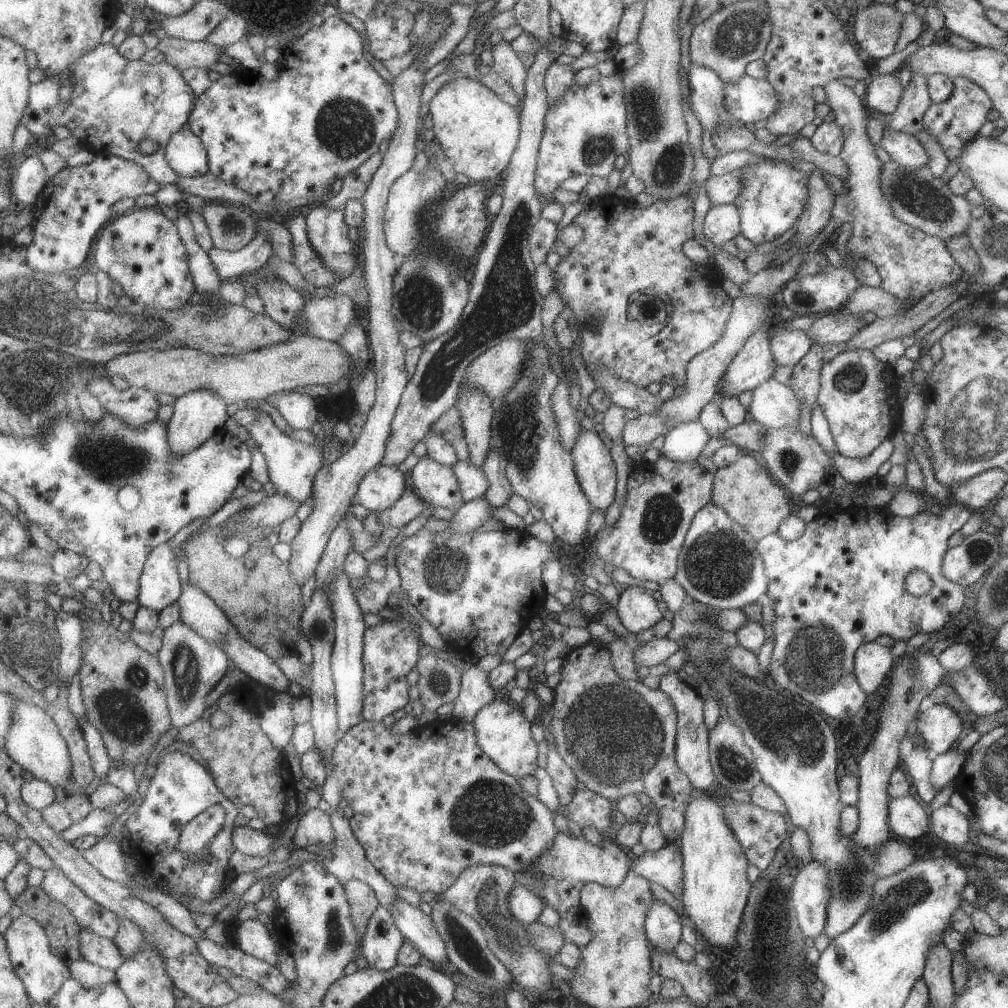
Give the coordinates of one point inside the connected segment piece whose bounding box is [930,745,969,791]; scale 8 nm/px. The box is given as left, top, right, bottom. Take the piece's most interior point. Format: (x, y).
(946, 767)

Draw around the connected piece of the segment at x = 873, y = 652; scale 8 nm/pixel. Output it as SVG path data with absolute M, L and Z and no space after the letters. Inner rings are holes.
M878 642L862 644L855 652L855 675L866 694L876 692L895 665L890 647Z

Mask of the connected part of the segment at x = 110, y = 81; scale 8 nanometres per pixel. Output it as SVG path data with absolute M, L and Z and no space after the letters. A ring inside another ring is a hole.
M105 43L100 44L96 50L84 54L72 68L76 90L70 102L66 102L61 96L64 90L64 80L58 76L50 76L40 83L33 83L31 101L22 123L32 132L42 138L43 141L53 141L53 130L59 126L68 128L81 144L90 148L98 156L116 155L138 164L142 164L163 186L177 184L181 178L180 173L172 166L168 158L168 146L176 132L180 132L191 121L192 113L196 108L197 94L192 85L184 78L184 73L178 66L166 61L160 64L148 64L144 60L132 61L124 56L118 46ZM144 140L154 140L158 143L158 150L150 155L142 152Z

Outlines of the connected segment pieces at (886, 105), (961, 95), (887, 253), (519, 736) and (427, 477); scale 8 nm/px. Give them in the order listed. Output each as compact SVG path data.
M897 73L874 75L867 84L865 98L870 109L874 108L878 113L886 114L887 117L896 112L904 94L904 88L898 77Z
M955 77L952 82L954 88L952 96L940 103L932 103L924 115L924 129L928 130L940 144L940 150L946 154L948 160L960 156L966 142L976 138L978 130L988 121L988 112L993 107L993 100L972 80Z
M841 79L830 80L824 90L831 108L830 118L844 132L844 146L839 155L848 166L848 178L842 180L847 191L835 195L832 214L840 224L849 223L852 226L845 251L862 260L870 260L881 276L882 290L898 300L920 300L942 286L955 285L965 278L963 268L954 260L945 241L898 220L892 214L888 198L882 194L880 186L882 162L875 155L876 145L870 142L866 131L871 116L862 100L852 88L844 86Z
M496 700L476 716L475 726L479 733L480 744L496 764L520 780L526 776L536 776L541 767L540 744L534 736L534 723L528 720L522 708L516 708L506 700Z
M428 455L422 458L412 471L418 494L430 506L442 506L459 511L466 503L463 484L454 466L442 464Z

